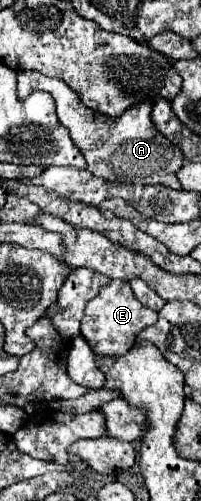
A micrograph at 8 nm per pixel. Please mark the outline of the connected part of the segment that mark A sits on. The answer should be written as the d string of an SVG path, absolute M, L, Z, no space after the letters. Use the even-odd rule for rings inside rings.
M20 71L16 93L18 97L28 97L34 91L48 91L56 101L56 113L60 123L70 131L74 145L82 151L88 163L88 171L96 177L102 177L112 183L140 183L140 185L166 185L172 189L182 189L176 177L176 171L184 165L184 157L180 149L168 141L152 123L152 103L138 103L126 109L118 117L108 117L96 111L90 111L82 105L78 95L68 89L68 85L60 79L46 77L34 71ZM176 157L176 165L174 165Z

